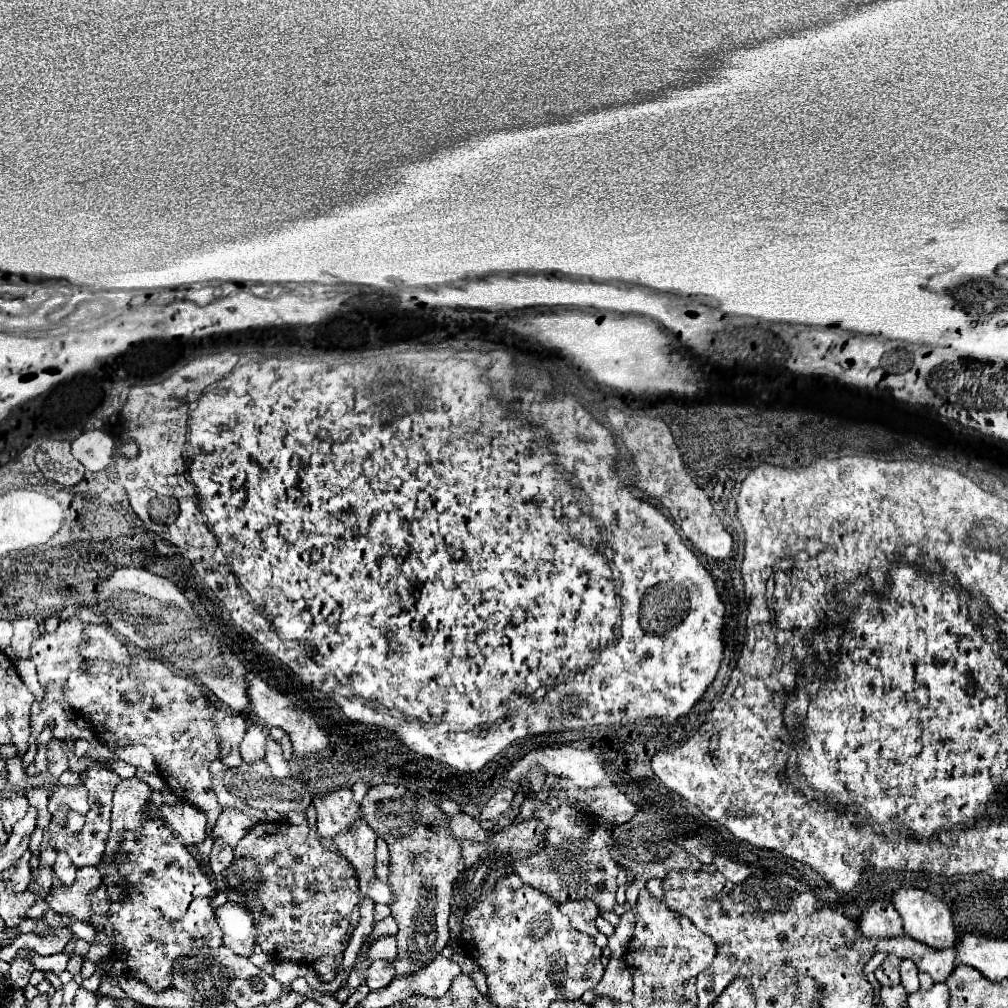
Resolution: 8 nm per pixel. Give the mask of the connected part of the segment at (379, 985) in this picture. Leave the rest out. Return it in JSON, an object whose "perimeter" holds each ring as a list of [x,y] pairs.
{"perimeter":[[[374,961],[372,967],[368,969],[368,981],[366,981],[366,985],[372,991],[384,989],[384,987],[388,987],[392,983],[394,977],[396,977],[394,975],[394,967],[390,963],[386,963],[386,961]]]}

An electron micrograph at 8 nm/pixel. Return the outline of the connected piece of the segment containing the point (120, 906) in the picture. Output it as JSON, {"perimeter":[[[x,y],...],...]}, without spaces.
{"perimeter":[[[146,819],[140,833],[124,833],[122,841],[116,847],[112,863],[116,867],[116,873],[128,881],[126,891],[118,897],[118,901],[114,901],[106,891],[106,883],[100,883],[98,889],[94,889],[90,895],[90,923],[96,931],[94,943],[108,945],[112,953],[118,953],[122,949],[126,953],[126,959],[122,959],[126,965],[124,971],[134,979],[150,985],[154,991],[164,991],[172,987],[172,965],[176,959],[194,957],[198,949],[218,949],[222,945],[222,933],[212,909],[212,899],[216,891],[204,871],[192,871],[194,855],[184,845],[176,847],[176,851],[168,847],[170,843],[174,843],[174,839],[170,839],[168,833],[172,833],[172,829],[168,829],[162,819]]]}

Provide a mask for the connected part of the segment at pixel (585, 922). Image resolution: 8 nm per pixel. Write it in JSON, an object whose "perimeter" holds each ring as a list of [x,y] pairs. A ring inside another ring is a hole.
{"perimeter":[[[590,899],[568,901],[568,903],[560,905],[560,911],[568,915],[574,929],[578,929],[586,935],[592,935],[592,937],[598,935],[598,929],[594,925],[594,919],[598,917],[598,907]]]}

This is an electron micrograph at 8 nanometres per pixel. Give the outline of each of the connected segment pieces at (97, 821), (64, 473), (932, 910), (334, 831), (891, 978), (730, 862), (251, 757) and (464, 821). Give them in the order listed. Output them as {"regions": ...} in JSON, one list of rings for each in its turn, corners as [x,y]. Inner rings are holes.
{"regions":[[[[98,767],[84,771],[84,787],[88,789],[90,811],[86,813],[86,823],[82,827],[82,835],[78,839],[66,839],[64,851],[70,855],[76,867],[98,865],[108,833],[110,833],[110,809],[112,801],[104,803],[104,783],[98,781]]],[[[44,441],[36,451],[36,465],[46,479],[66,487],[84,479],[84,467],[70,453],[70,441]]],[[[900,887],[892,895],[892,903],[904,921],[906,935],[912,935],[920,943],[926,943],[934,949],[948,949],[956,943],[956,929],[952,923],[952,913],[946,903],[936,899],[932,893],[918,887]]],[[[338,789],[330,795],[316,797],[314,807],[318,811],[318,833],[324,839],[334,839],[360,819],[360,807],[354,803],[350,789]]],[[[888,955],[888,959],[882,963],[882,969],[876,969],[876,979],[880,985],[894,985],[900,983],[900,973],[898,973],[900,959],[894,955]]],[[[716,855],[716,857],[714,857],[714,865],[716,865],[716,869],[718,869],[728,881],[734,881],[734,883],[740,883],[740,881],[744,881],[746,877],[752,875],[752,871],[750,871],[748,865],[740,863],[740,861],[734,861],[734,859],[726,857],[726,855]]],[[[256,723],[248,725],[248,731],[244,735],[244,741],[240,745],[240,753],[242,759],[246,763],[256,763],[260,759],[264,759],[264,751],[266,751],[266,735],[264,729]]],[[[462,813],[462,815],[456,815],[456,817],[448,819],[448,823],[450,823],[448,827],[452,829],[454,837],[458,837],[460,841],[464,841],[464,839],[486,841],[486,839],[490,837],[490,831],[482,829],[482,827],[480,827],[480,823],[478,823],[474,817],[466,815],[466,813]]]]}

